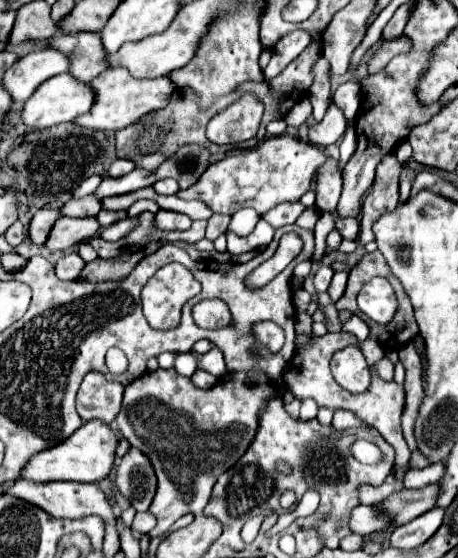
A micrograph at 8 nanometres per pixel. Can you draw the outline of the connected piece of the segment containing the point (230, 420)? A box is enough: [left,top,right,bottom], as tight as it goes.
[115,369,273,537]

